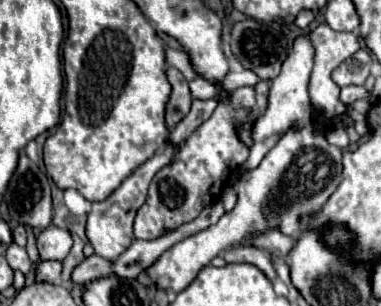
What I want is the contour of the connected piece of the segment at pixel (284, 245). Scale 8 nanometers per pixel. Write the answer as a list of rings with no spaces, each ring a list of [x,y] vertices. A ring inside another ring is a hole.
[[[268,230],[268,232],[258,234],[258,236],[254,238],[254,246],[258,246],[258,248],[266,248],[268,252],[280,250],[282,254],[288,254],[290,248],[294,246],[294,240],[288,238],[288,236],[284,236],[284,234],[278,232],[278,230]]]

